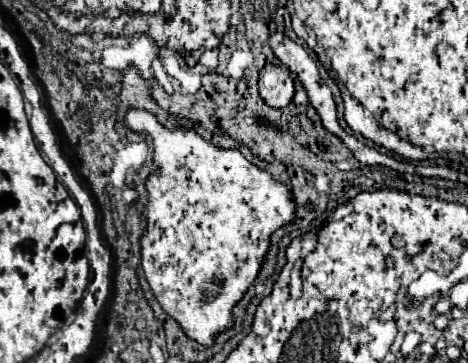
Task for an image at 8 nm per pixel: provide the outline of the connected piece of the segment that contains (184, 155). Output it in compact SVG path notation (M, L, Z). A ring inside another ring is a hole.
M130 110L126 122L132 130L146 132L154 140L154 164L160 170L160 174L152 174L146 180L146 234L140 240L146 280L162 310L170 314L192 340L212 346L216 334L232 326L234 304L256 280L270 246L270 234L292 222L292 194L288 194L286 186L274 182L268 172L250 164L238 150L216 148L194 130L168 130L146 110Z

